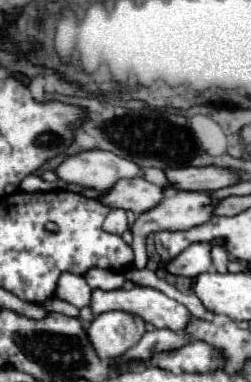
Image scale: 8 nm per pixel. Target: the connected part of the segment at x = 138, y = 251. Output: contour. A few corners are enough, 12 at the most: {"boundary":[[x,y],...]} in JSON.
{"boundary":[[176,192],[130,226],[134,266],[146,266],[146,238],[212,218],[208,192]]}

